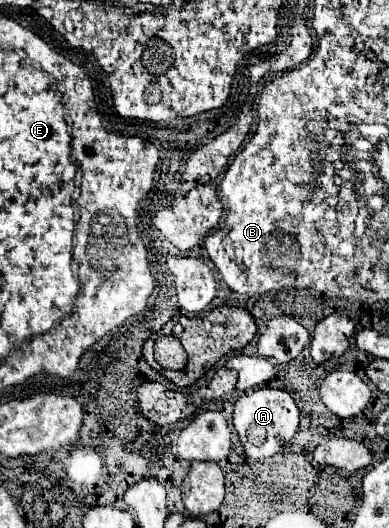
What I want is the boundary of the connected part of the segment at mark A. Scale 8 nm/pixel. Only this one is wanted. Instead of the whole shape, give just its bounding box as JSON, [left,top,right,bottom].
[233,388,299,458]

